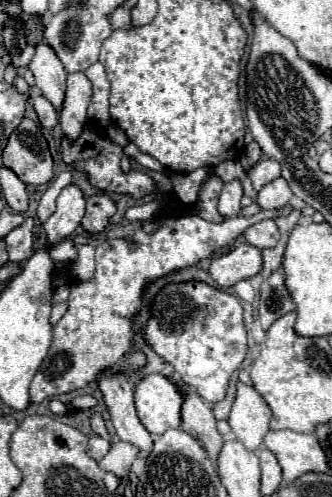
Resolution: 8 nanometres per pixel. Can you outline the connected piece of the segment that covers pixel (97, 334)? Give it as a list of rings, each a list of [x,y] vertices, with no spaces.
[[[283,208],[281,212],[263,210],[257,216],[229,218],[221,224],[207,222],[195,214],[165,216],[159,220],[161,228],[151,234],[151,244],[131,244],[129,240],[107,240],[99,244],[95,250],[95,276],[91,280],[71,284],[69,308],[59,324],[53,326],[53,344],[29,388],[31,404],[41,404],[47,398],[87,386],[129,352],[133,336],[131,318],[139,310],[141,290],[147,282],[153,282],[173,270],[197,264],[213,250],[231,244],[251,224],[277,214],[287,214],[289,210],[291,208]]]

